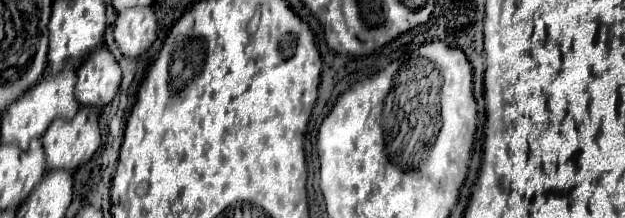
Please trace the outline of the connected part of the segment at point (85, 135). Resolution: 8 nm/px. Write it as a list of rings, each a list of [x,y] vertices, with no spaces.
[[[80,105],[78,113],[64,121],[54,119],[48,131],[42,135],[42,145],[46,153],[46,167],[48,169],[76,169],[80,163],[86,163],[100,145],[100,129],[98,129],[98,115],[100,109],[92,105]]]

